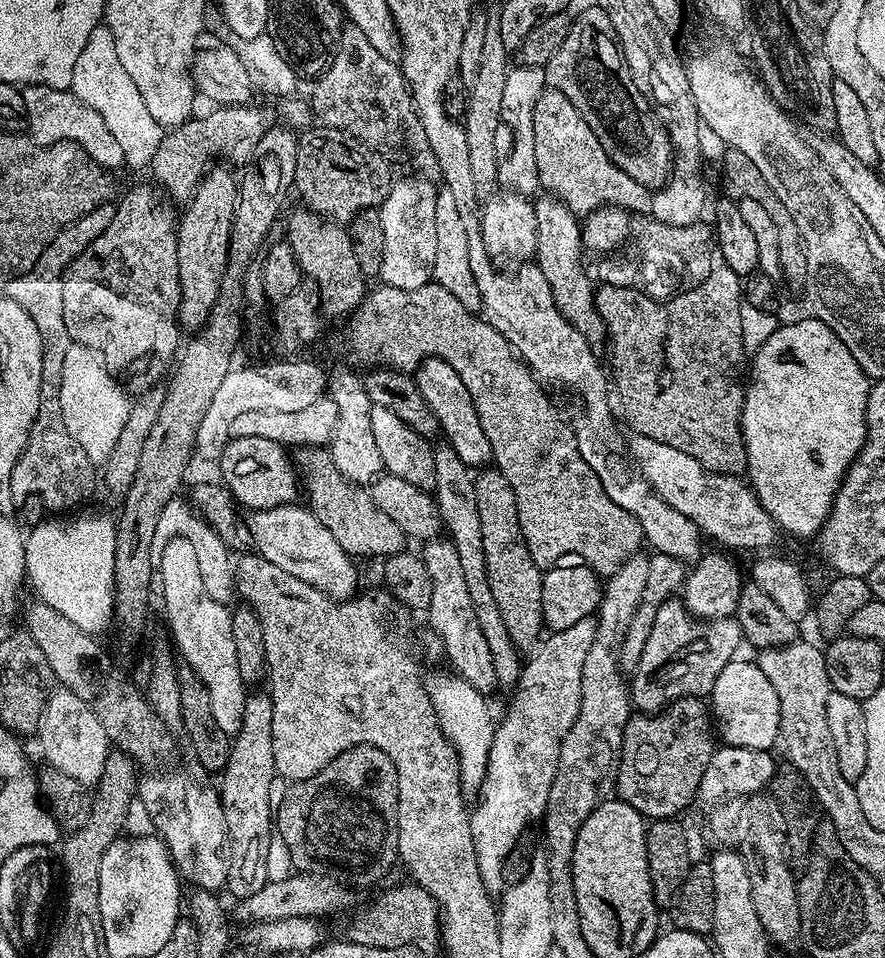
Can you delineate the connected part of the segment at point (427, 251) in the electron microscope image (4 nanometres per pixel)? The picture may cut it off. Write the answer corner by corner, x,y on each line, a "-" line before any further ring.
400,180
393,183
390,194
378,211
384,252
381,254
379,279
389,288
418,290
433,279
432,267
437,253
437,231
435,230
435,198
437,185
428,180

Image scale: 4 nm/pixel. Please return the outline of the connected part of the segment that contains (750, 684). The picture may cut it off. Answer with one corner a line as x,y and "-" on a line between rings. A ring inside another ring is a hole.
743,658
732,660
718,674
710,693
710,712
719,739
729,748
762,750
767,752
777,747
780,734
780,703
774,686
758,681
758,668

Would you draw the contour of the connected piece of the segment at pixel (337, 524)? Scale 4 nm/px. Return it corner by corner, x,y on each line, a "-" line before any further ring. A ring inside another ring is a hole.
324,446
297,448
294,452
294,467
302,481
302,492
308,495
307,507
334,534
338,546
346,550
349,556
380,556
387,558
405,551
406,537
402,526
391,520
386,513
374,506
374,498
367,487
352,484
334,466
332,453

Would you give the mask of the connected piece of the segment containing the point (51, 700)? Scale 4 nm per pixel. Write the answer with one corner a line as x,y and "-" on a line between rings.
67,690
59,691
53,691
45,699
40,719
38,737
44,747
44,760
78,782
95,786
102,778
102,770
106,770
106,758
110,751
108,735
106,730
102,730
102,722
98,722
98,714
94,714
82,698

